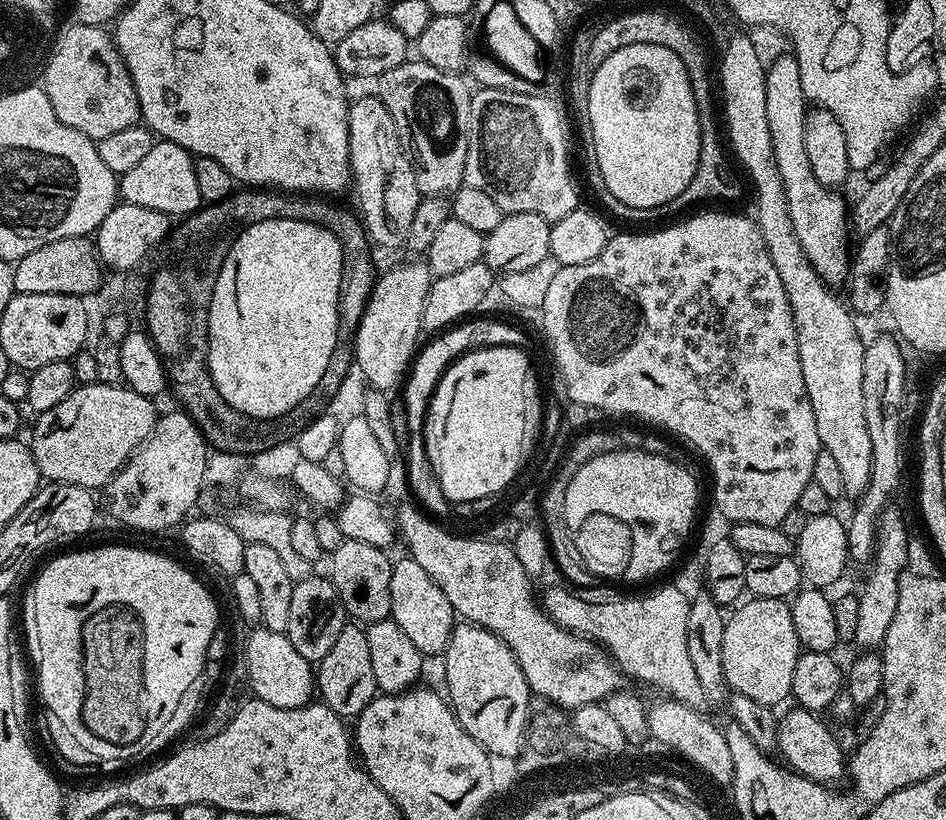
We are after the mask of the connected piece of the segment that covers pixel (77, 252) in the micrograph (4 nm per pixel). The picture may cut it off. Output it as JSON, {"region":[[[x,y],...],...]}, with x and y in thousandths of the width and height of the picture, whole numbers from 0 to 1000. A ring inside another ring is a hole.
{"region":[[[79,288],[73,293],[53,295],[16,318],[13,328],[17,356],[26,356],[27,359],[74,359],[86,363],[92,362],[92,356],[97,356],[105,349],[106,332],[108,333],[108,323],[103,313],[98,294],[93,288]]]}

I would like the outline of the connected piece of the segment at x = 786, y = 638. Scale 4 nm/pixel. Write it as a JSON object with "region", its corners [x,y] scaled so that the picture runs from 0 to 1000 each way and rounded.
{"region":[[[795,729],[792,733],[792,737],[783,735],[777,743],[779,746],[768,752],[765,762],[765,833],[774,844],[783,844],[789,846],[789,851],[797,851],[797,856],[821,861],[836,850],[839,812],[848,794],[846,779],[839,768],[839,754],[833,732]]]}

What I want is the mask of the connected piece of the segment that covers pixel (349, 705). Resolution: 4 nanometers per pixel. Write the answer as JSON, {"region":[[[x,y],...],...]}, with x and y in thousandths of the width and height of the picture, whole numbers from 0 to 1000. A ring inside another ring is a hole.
{"region":[[[365,760],[362,773],[349,788],[349,798],[336,807],[333,816],[334,839],[337,852],[360,876],[375,876],[400,846],[395,812],[391,809],[391,783],[387,783],[387,770],[379,760]]]}

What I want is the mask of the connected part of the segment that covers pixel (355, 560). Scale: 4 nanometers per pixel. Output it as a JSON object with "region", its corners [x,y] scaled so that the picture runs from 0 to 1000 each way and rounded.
{"region":[[[365,659],[362,666],[357,666],[357,671],[353,671],[349,676],[351,683],[345,694],[346,701],[349,704],[352,715],[357,720],[357,729],[362,729],[362,739],[365,748],[373,757],[379,759],[382,762],[388,763],[400,759],[401,756],[409,756],[414,750],[414,735],[412,734],[412,700],[416,687],[415,679],[410,679],[411,674],[407,670],[400,666],[391,666],[391,661],[378,661],[377,659]]]}

